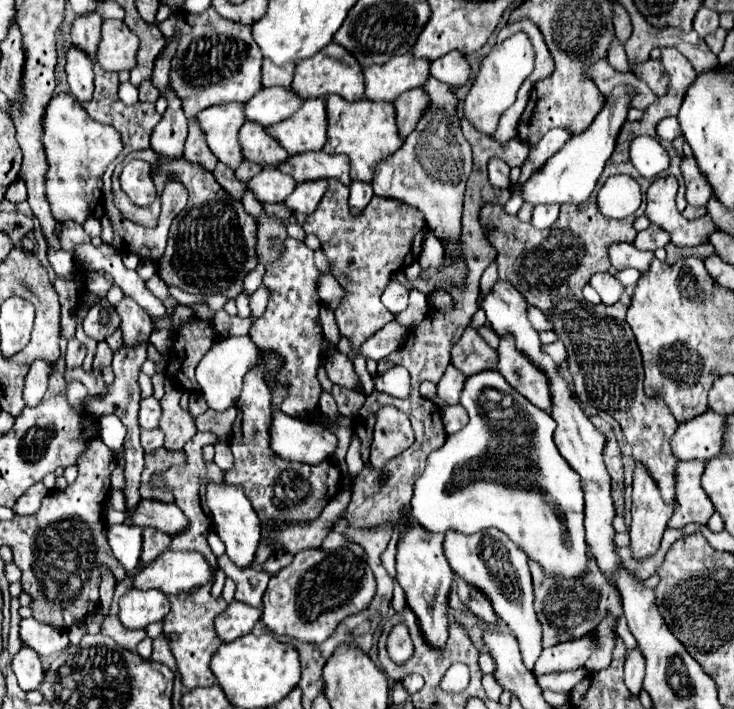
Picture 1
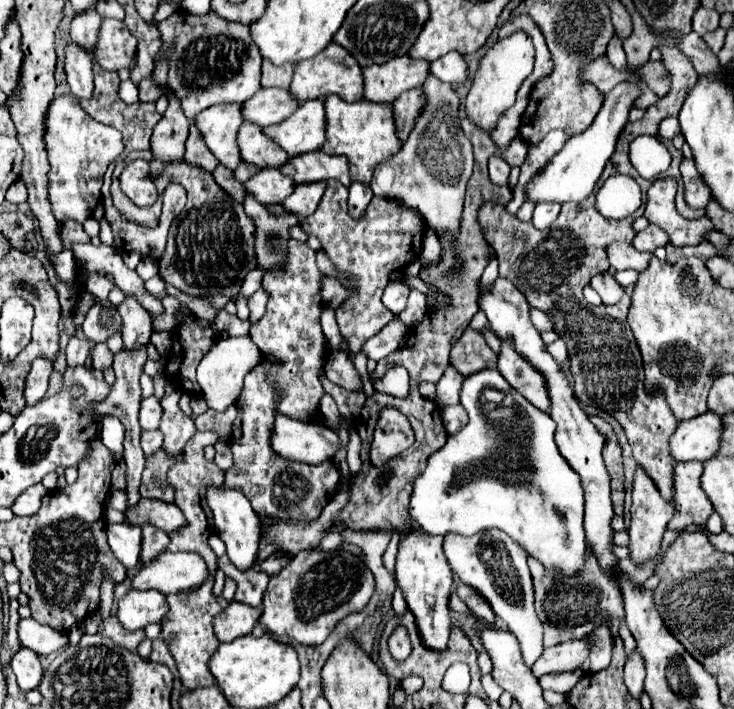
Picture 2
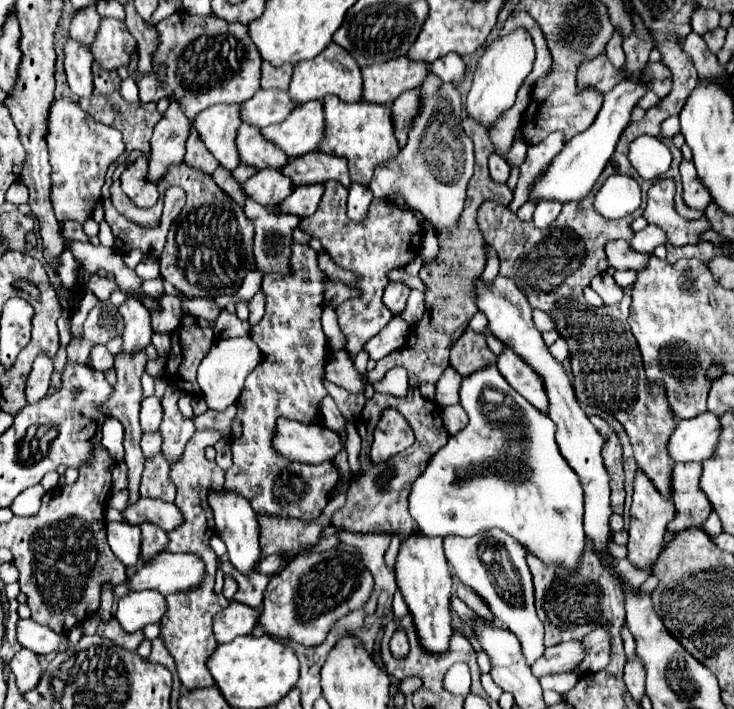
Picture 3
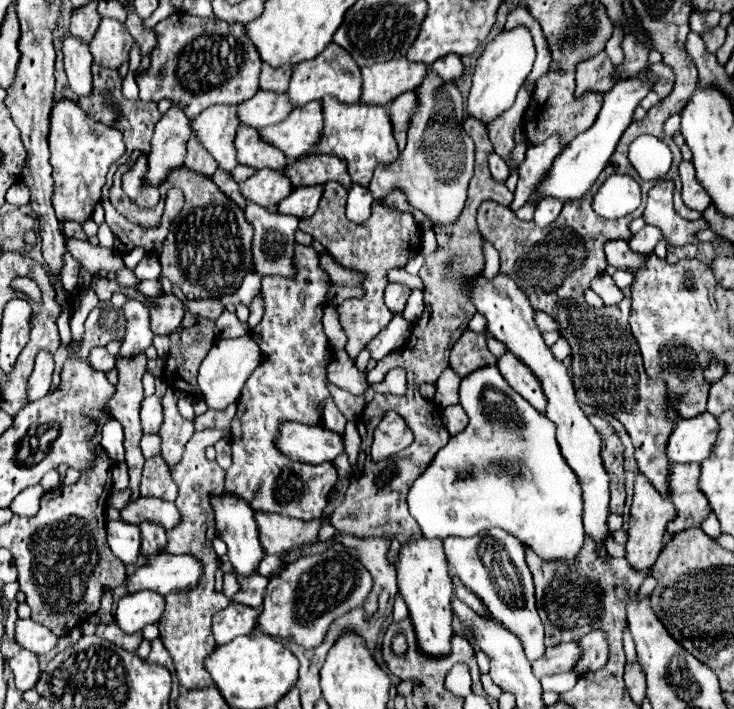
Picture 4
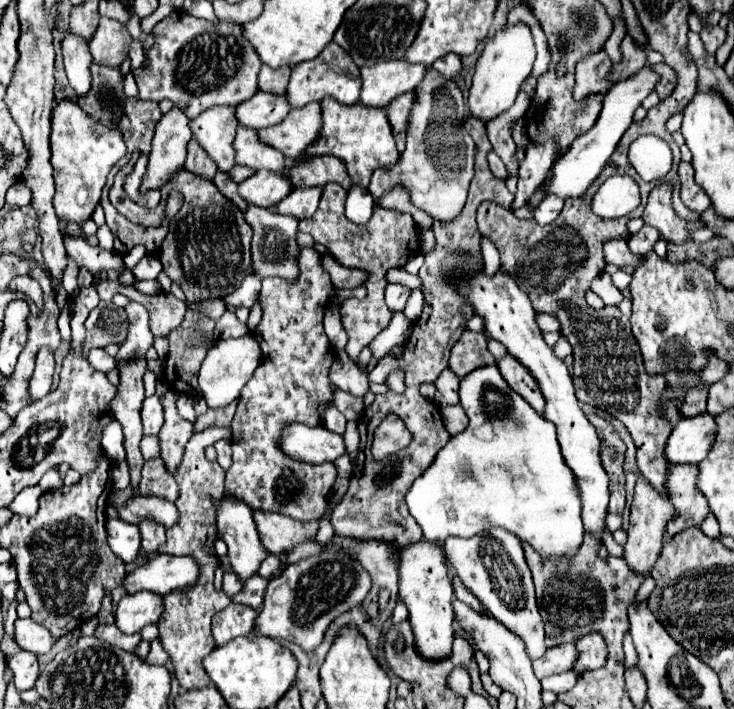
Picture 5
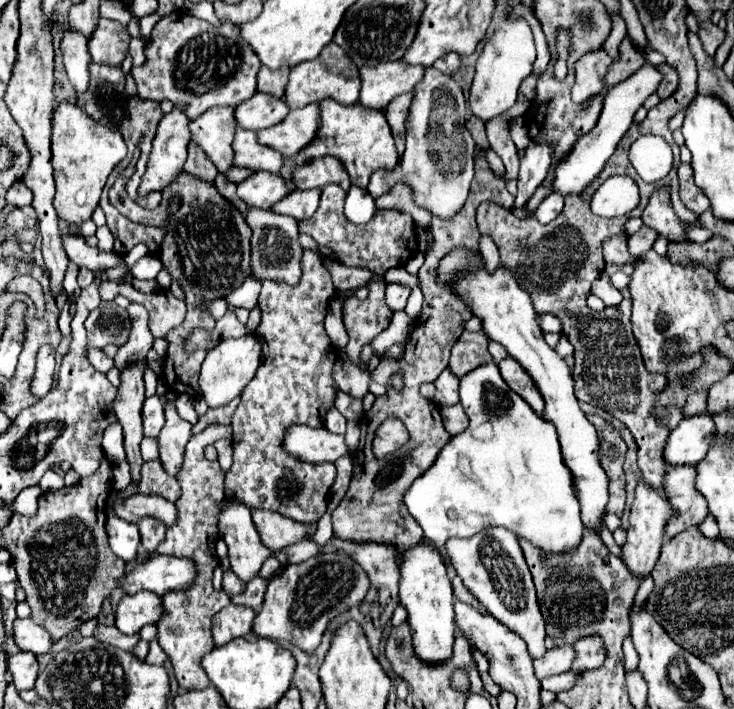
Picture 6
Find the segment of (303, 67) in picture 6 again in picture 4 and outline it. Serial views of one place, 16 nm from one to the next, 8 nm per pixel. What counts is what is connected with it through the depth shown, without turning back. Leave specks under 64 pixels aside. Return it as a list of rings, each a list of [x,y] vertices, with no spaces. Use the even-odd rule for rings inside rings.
[[[334,42],[328,44],[328,48],[324,48],[324,52],[316,56],[316,60],[306,60],[304,64],[296,64],[292,72],[290,88],[288,88],[288,96],[292,98],[294,106],[304,106],[306,102],[312,102],[312,100],[322,100],[328,94],[336,96],[340,102],[346,102],[346,104],[358,102],[362,94],[362,76],[360,76],[358,64],[344,48],[340,48]]]

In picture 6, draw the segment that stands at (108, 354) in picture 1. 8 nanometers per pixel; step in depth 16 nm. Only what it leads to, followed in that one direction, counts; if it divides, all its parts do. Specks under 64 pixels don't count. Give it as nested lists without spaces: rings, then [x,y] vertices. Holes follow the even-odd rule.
[[[90,348],[88,350],[88,360],[90,360],[90,364],[98,370],[98,372],[108,372],[110,368],[114,368],[114,360],[110,358],[110,356],[106,356],[100,348]]]

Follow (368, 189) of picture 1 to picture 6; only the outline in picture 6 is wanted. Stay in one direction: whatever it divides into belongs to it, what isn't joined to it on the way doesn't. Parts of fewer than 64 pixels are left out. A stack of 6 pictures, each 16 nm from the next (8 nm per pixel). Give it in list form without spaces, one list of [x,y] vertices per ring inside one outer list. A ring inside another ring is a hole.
[[[350,186],[348,196],[346,196],[346,206],[344,206],[346,218],[352,224],[366,224],[372,218],[374,210],[376,210],[374,198],[368,196],[368,192],[364,188]]]

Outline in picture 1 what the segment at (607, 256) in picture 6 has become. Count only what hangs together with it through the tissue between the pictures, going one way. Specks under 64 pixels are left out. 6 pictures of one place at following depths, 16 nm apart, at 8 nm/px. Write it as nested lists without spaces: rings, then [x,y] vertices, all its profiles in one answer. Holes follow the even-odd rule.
[[[620,242],[610,246],[610,260],[612,260],[612,266],[616,266],[618,270],[636,268],[640,272],[646,272],[650,268],[650,262],[654,260],[654,252],[644,252],[632,244]]]

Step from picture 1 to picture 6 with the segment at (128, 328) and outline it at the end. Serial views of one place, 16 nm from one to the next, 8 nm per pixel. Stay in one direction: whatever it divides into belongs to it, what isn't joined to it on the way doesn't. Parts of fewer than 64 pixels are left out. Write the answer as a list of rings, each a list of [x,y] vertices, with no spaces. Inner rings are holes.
[[[132,302],[126,308],[128,320],[130,320],[130,334],[124,346],[120,346],[118,354],[114,356],[116,368],[122,368],[124,364],[128,364],[128,360],[146,360],[148,350],[152,348],[152,332],[148,328],[148,312],[144,306]]]

